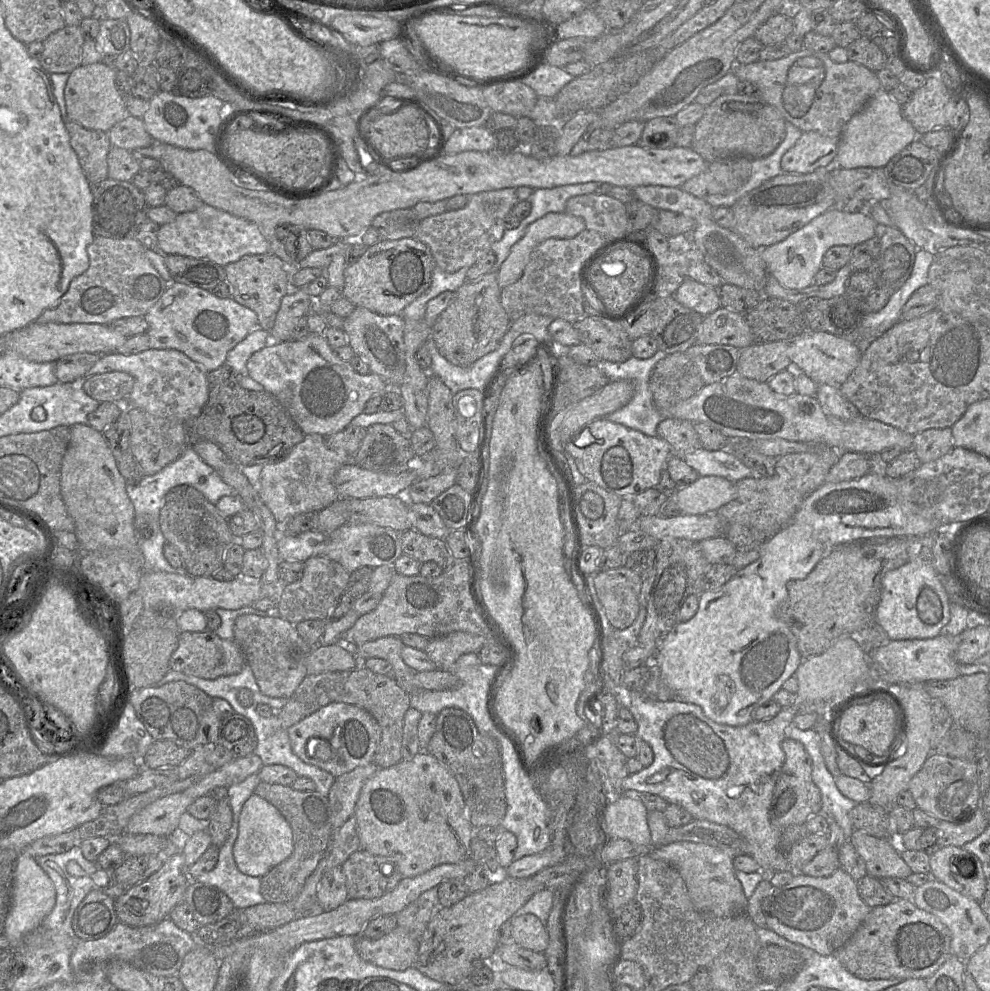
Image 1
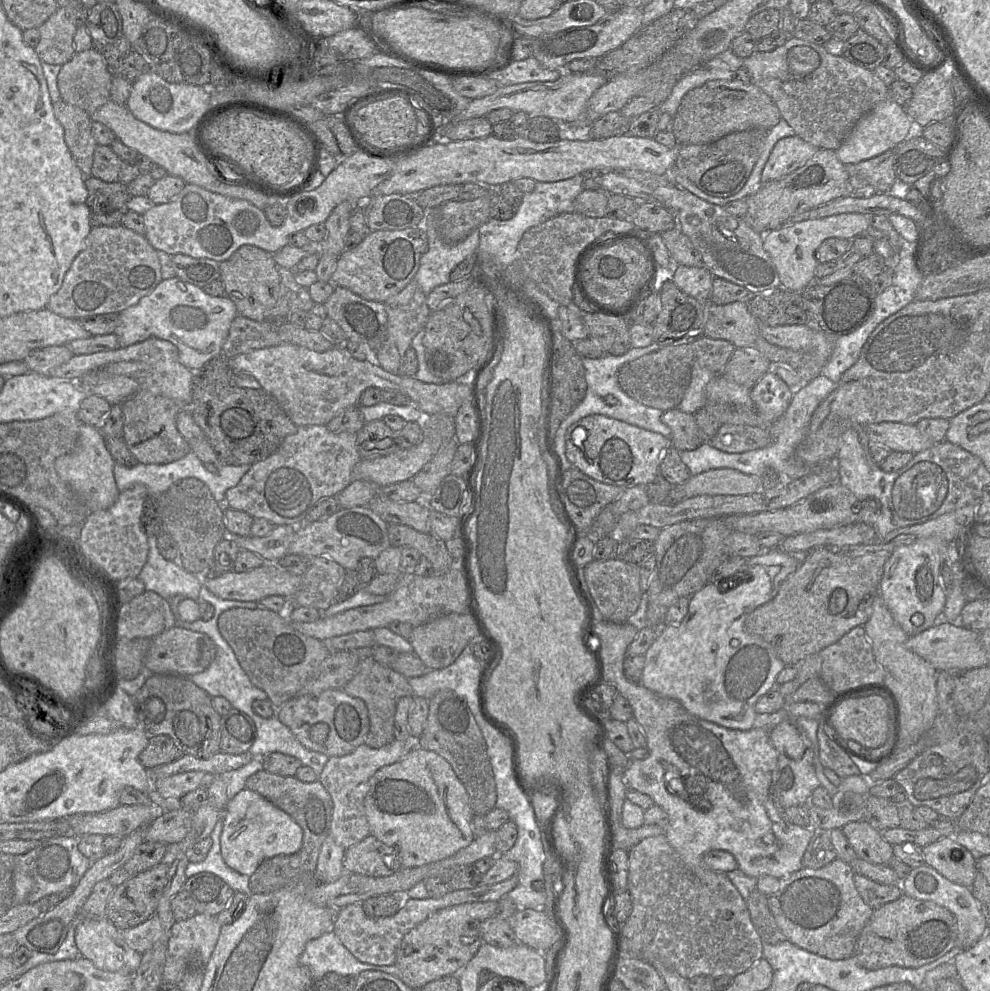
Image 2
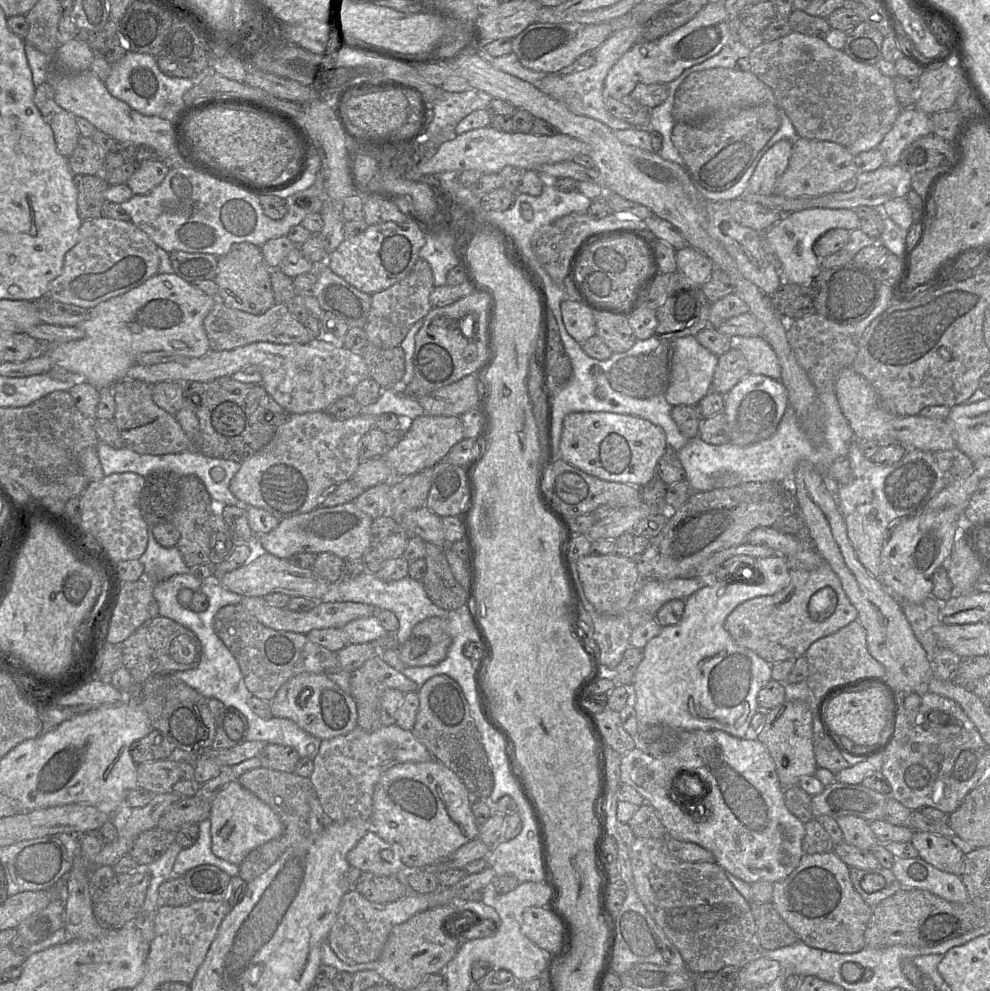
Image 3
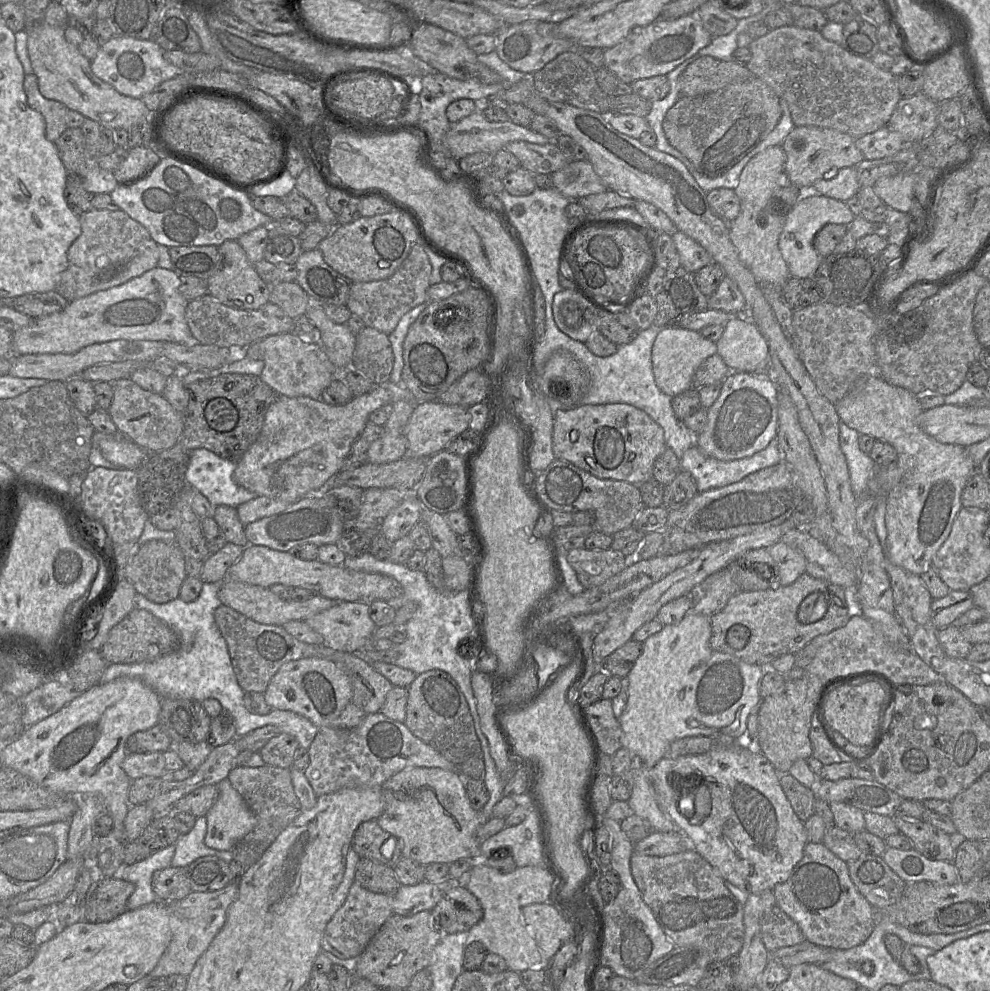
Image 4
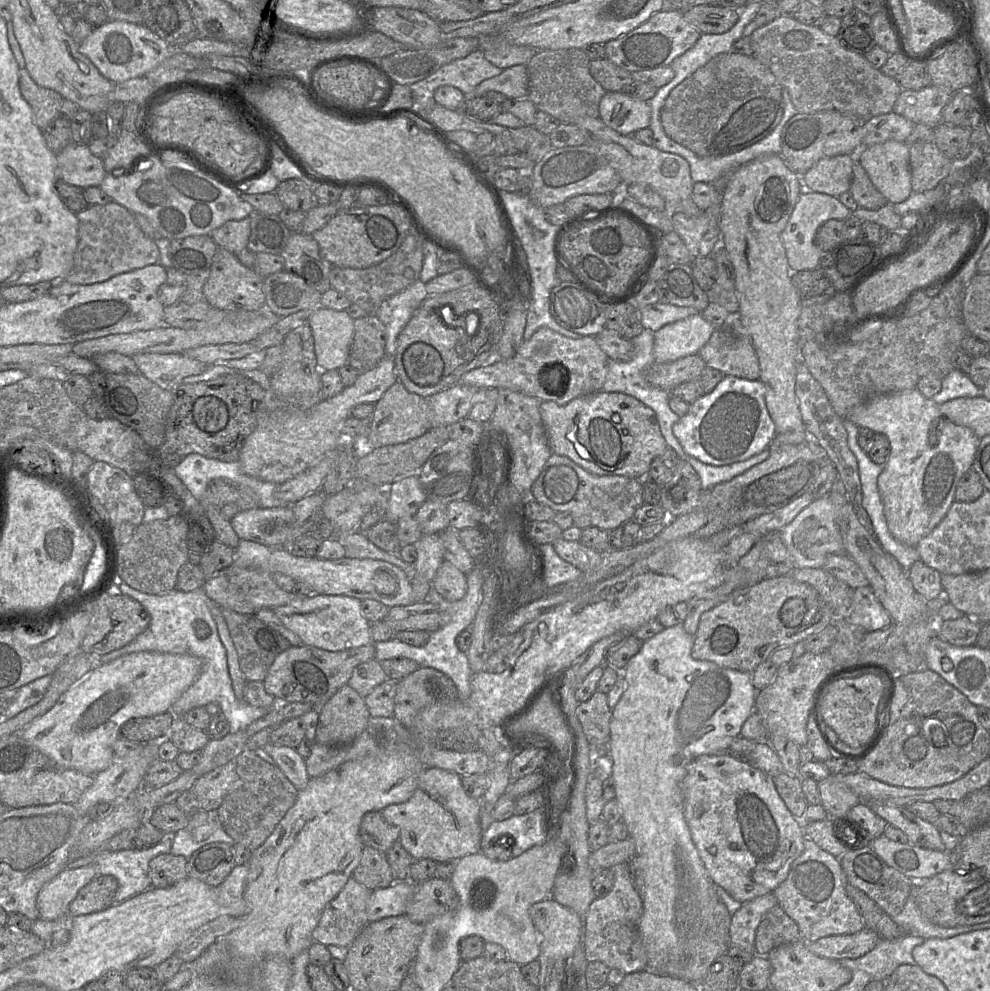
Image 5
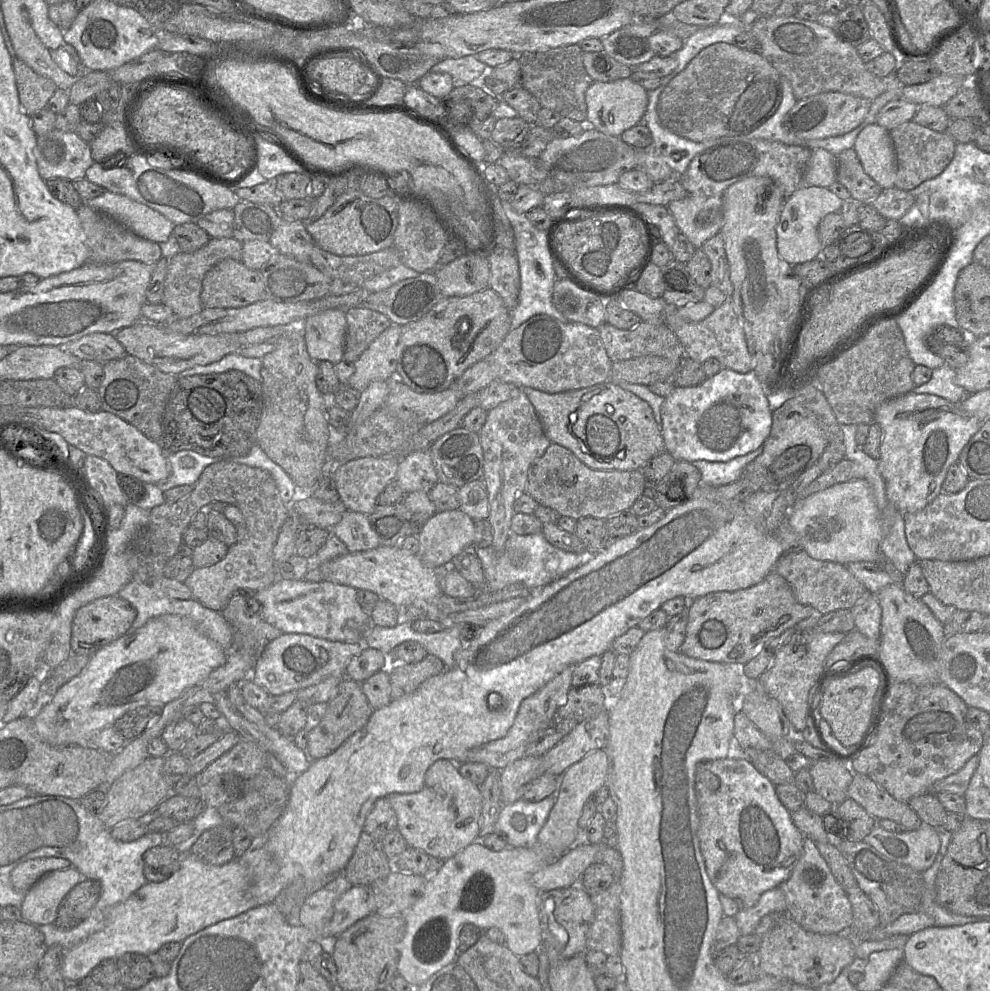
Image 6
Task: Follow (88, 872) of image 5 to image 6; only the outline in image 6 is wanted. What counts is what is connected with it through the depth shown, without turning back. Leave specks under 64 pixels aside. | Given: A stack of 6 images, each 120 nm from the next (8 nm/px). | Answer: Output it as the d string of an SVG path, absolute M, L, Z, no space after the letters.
M72 866L46 873L26 891L20 906L22 919L36 926L53 923L62 900L83 879Z

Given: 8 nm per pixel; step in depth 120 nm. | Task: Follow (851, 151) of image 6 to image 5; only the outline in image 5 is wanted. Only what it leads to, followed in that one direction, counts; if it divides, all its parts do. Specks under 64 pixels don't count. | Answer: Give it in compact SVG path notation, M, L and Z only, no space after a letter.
M857 157L853 163L853 174L849 192L859 207L876 210L888 203L887 199L874 186Z

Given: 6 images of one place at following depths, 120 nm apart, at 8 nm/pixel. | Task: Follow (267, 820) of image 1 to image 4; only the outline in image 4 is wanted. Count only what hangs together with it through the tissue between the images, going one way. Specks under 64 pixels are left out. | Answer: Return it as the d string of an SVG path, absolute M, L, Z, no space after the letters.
M226 778L219 782L218 797L206 814L204 843L215 850L232 850L256 826L256 817Z

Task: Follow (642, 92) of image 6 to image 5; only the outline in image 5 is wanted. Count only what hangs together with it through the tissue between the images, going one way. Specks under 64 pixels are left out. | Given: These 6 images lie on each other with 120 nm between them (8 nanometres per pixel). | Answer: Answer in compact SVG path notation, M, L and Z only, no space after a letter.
M606 91L599 104L599 118L618 133L632 136L635 131L649 127L651 106L621 91Z

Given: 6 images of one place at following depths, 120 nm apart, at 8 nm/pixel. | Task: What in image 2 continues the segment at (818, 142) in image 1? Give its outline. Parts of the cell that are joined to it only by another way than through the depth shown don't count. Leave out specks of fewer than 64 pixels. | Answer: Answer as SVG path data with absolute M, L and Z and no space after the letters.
M799 136L780 139L762 171L762 184L781 179L802 167L819 150Z

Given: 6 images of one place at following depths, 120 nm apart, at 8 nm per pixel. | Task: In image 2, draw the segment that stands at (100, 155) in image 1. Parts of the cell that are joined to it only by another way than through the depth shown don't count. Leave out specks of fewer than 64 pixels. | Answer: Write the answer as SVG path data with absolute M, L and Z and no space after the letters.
M60 100L52 103L55 117L64 128L65 143L85 177L91 176L93 154L98 145L91 131L89 114Z

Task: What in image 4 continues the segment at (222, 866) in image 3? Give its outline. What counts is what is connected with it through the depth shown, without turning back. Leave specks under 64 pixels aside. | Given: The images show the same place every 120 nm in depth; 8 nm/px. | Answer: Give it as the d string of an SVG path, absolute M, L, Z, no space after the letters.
M205 816L198 817L192 830L187 834L179 835L174 843L175 852L171 860L171 866L186 868L196 859L203 856L216 856L227 863L233 859L232 850L221 851L209 848L204 843L207 831Z

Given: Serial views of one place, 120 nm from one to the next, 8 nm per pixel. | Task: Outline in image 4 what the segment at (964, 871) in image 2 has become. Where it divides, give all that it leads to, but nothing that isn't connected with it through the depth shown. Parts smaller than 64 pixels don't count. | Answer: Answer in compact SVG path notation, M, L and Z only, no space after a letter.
M893 816L899 831L907 836L913 848L932 860L953 862L956 849L952 846L950 835L922 819L906 819Z

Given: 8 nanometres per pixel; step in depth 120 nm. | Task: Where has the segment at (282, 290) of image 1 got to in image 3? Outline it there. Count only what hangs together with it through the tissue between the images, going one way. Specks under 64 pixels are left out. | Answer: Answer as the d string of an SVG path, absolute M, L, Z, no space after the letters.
M248 242L236 243L226 255L217 259L214 280L218 286L217 297L224 305L259 315L275 303L270 281L271 269L267 266L260 247Z

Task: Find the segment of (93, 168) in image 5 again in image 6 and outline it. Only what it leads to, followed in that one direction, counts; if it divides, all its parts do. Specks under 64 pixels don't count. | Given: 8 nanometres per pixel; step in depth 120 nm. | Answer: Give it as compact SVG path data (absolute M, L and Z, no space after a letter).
M59 129L37 137L34 155L39 174L44 180L83 179L87 169L95 162L89 143L75 132L64 132Z

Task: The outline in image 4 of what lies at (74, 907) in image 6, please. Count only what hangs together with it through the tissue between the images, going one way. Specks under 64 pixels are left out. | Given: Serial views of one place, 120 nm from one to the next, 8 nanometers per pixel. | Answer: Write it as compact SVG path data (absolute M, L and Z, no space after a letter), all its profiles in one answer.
M115 877L101 878L93 882L86 893L81 922L109 922L127 908L127 902L134 892L133 883Z

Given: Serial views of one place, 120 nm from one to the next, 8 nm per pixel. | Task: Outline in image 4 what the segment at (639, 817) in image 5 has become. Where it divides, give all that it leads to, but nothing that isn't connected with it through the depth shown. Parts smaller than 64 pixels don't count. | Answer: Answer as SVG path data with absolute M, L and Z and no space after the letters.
M690 611L678 624L664 625L662 630L649 636L642 644L642 653L635 661L632 669L627 675L626 679L628 681L628 695L627 703L625 709L619 718L621 733L621 744L622 748L629 750L631 753L638 756L642 761L642 766L639 769L629 769L622 774L622 779L626 781L629 785L631 791L630 798L627 801L631 809L631 812L642 819L646 820L653 831L657 832L674 832L677 831L674 823L661 811L658 806L656 795L652 786L650 779L650 770L656 765L656 763L668 755L668 749L672 742L689 737L689 736L707 736L707 737L721 737L730 739L744 739L745 731L747 729L747 719L750 713L756 713L757 707L761 702L761 697L759 694L759 682L765 673L767 667L746 663L732 655L717 652L713 650L710 646L711 638L711 620L710 616L695 613Z

